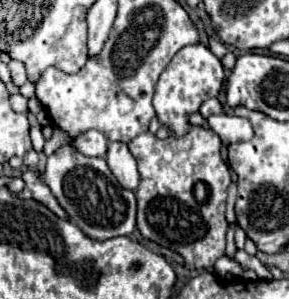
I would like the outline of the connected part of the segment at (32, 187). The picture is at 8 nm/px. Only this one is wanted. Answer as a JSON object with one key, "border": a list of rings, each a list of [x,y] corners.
{"border":[[[25,171],[23,173],[23,179],[25,179],[25,189],[19,193],[21,199],[35,199],[35,201],[43,203],[45,207],[49,207],[51,211],[55,211],[55,215],[67,219],[67,213],[63,211],[63,207],[59,207],[57,199],[51,195],[51,189],[39,179],[37,173]]]}

